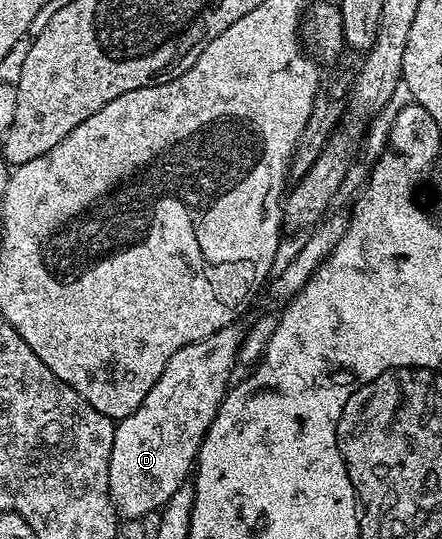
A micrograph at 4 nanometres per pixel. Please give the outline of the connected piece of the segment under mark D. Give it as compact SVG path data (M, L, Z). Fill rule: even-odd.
M230 326L191 346L183 346L183 350L179 350L179 354L173 355L171 362L167 362L167 370L159 374L159 382L147 390L147 398L143 398L139 410L116 421L109 462L109 497L113 500L118 517L140 520L147 517L148 512L156 513L169 501L171 494L175 494L175 490L190 479L203 438L221 409L225 393L231 387L233 367L238 367L242 343L243 332L237 326Z

